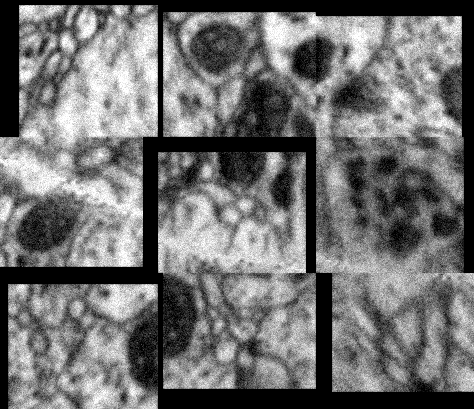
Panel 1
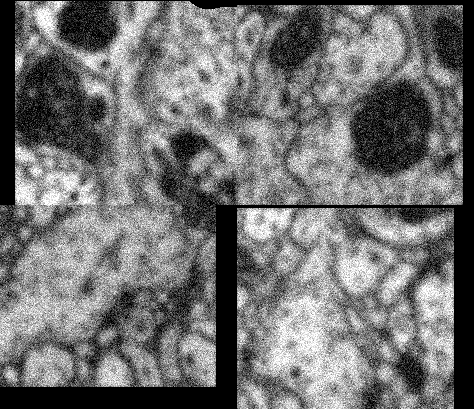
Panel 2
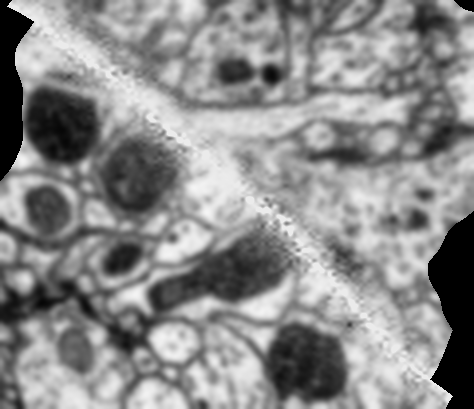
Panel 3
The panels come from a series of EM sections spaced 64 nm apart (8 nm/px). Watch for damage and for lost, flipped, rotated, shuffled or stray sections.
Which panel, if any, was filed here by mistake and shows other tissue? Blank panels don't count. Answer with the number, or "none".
none

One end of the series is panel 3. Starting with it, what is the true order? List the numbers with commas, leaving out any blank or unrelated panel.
3, 2, 1

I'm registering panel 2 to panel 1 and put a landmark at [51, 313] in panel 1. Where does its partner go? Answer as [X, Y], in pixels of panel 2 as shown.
[280, 103]

